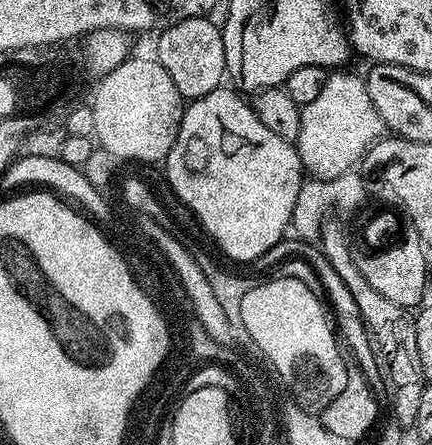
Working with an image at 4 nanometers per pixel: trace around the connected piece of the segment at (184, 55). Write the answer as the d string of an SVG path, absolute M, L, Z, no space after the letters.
M206 16L180 20L180 24L165 27L157 38L157 62L168 72L183 99L203 98L223 85L227 73L222 28L210 24Z

